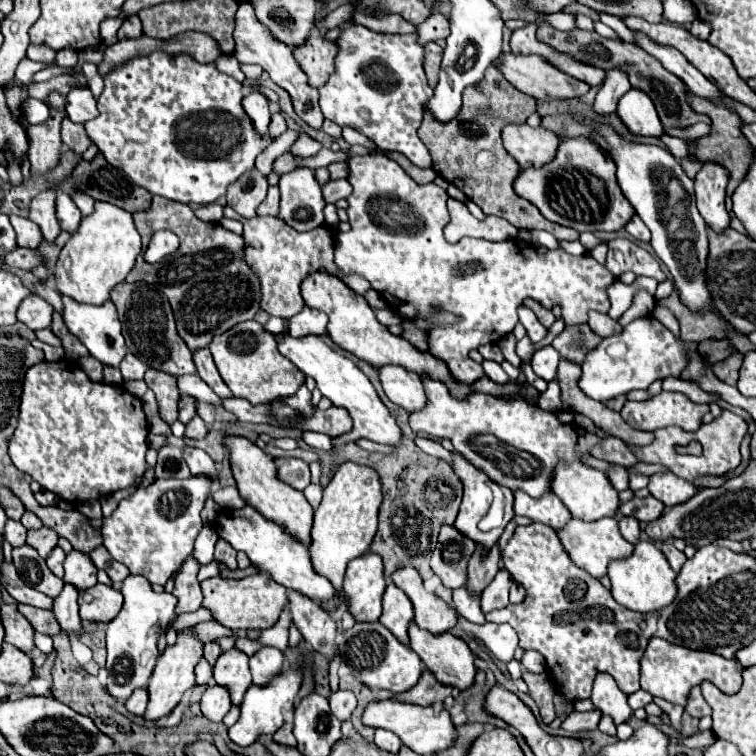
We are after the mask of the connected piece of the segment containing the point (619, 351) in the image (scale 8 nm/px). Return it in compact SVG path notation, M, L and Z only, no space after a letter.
M639 317L623 327L621 333L615 333L601 341L601 345L587 355L581 369L583 375L579 379L579 387L597 401L609 401L617 395L623 395L631 389L647 389L653 381L665 377L679 377L681 371L689 363L689 351L697 353L699 343L685 343L677 339L663 323L655 317Z

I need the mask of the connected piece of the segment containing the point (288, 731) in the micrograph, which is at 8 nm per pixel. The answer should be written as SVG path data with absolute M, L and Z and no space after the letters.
M287 721L279 731L275 731L275 733L273 733L273 739L275 739L277 743L281 743L281 745L295 747L297 743L295 743L295 735L293 735L293 723L291 723L291 721Z

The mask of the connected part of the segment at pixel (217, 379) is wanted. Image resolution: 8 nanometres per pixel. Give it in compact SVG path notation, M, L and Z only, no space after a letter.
M207 347L193 351L193 363L195 363L195 367L197 367L199 377L201 377L221 399L231 397L231 391L227 391L227 387L225 387L225 383L223 383L223 379L221 379L221 375L219 375L219 371L217 371L217 367L215 367L215 363L213 363L211 353L209 353Z

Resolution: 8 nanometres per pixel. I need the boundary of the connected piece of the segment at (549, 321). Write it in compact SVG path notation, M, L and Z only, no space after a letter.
M527 299L525 301L525 305L539 317L539 321L545 325L545 327L551 327L553 325L553 321L555 321L555 315L553 315L553 311L551 309L543 309L541 305L539 305L539 301L535 301L535 299Z

